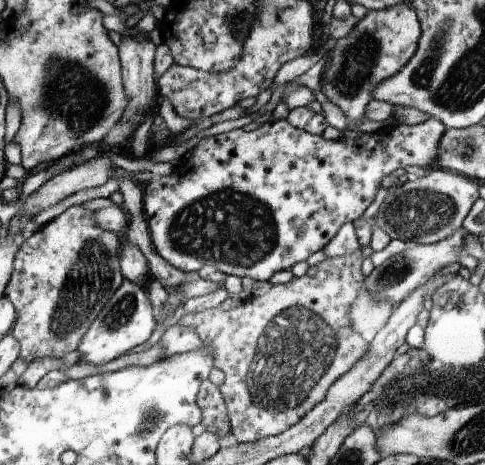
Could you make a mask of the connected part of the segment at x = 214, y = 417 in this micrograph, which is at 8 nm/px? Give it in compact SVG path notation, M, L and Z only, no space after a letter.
M210 380L202 382L197 395L201 411L201 424L207 432L222 438L231 432L231 423L221 391Z

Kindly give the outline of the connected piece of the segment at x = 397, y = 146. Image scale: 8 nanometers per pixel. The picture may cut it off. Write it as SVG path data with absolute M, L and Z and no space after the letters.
M271 119L261 124L258 130L245 132L243 129L207 137L194 145L193 156L190 160L181 164L181 167L173 171L169 176L160 176L152 179L152 182L144 186L143 208L147 217L149 236L154 251L177 270L189 273L200 271L205 265L214 266L224 275L237 275L238 277L250 277L257 281L269 281L269 279L284 270L290 271L301 261L308 261L312 254L321 251L338 235L340 230L349 223L355 224L366 208L374 202L378 188L382 180L398 169L408 167L431 169L440 156L441 141L447 132L446 126L438 120L427 119L418 125L399 124L395 128L384 129L371 134L349 133L338 140L325 140L320 135L312 135L305 129L291 126L287 119Z

